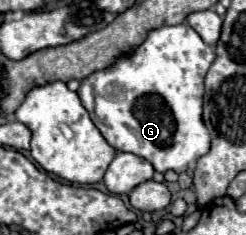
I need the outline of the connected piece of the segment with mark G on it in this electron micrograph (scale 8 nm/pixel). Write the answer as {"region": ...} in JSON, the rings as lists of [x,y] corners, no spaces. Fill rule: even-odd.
{"region":[[[181,23],[181,25],[165,25],[165,27],[159,27],[159,29],[155,29],[155,31],[149,31],[145,43],[143,43],[141,47],[137,47],[137,51],[135,51],[129,59],[119,59],[113,67],[109,67],[109,69],[105,69],[105,71],[97,71],[97,73],[93,73],[91,77],[83,79],[83,81],[81,81],[81,89],[79,89],[77,93],[79,93],[79,97],[81,97],[81,103],[89,109],[89,113],[91,113],[91,117],[93,117],[97,129],[101,131],[101,135],[103,135],[103,137],[107,139],[107,143],[113,145],[117,151],[125,151],[125,153],[133,153],[133,155],[145,157],[145,159],[155,167],[155,171],[159,171],[159,173],[167,173],[167,171],[185,173],[193,163],[197,163],[199,157],[203,157],[205,153],[209,153],[209,143],[211,143],[211,139],[209,139],[209,131],[207,131],[207,127],[205,127],[205,123],[203,123],[201,111],[203,111],[203,79],[205,79],[205,73],[207,73],[209,65],[215,61],[215,57],[217,57],[217,55],[215,55],[215,49],[213,49],[211,45],[207,45],[189,25],[183,25],[183,23]]]}

